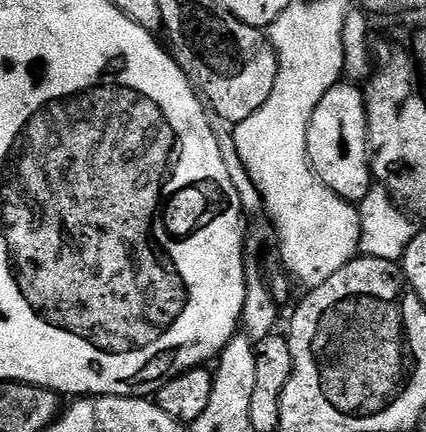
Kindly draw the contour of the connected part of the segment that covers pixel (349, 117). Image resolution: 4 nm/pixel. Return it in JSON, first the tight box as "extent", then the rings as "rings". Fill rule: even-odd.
{"extent":[308,82,372,202],"rings":[[[339,82],[324,98],[308,122],[308,158],[314,167],[314,173],[322,179],[340,198],[351,202],[364,199],[372,187],[370,175],[370,153],[366,151],[366,97],[361,87],[353,88],[347,82]]]}

